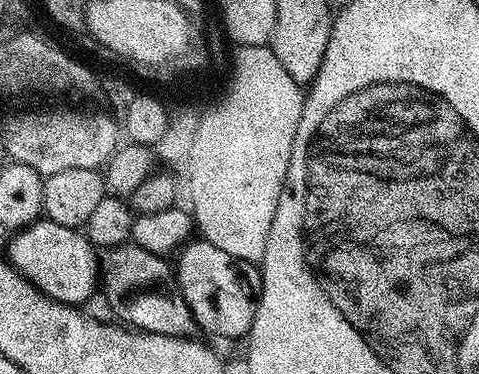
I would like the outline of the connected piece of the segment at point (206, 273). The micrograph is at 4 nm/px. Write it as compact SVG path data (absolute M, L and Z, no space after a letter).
M204 238L191 239L177 253L178 256L178 284L177 291L181 292L190 308L190 315L193 323L199 324L206 332L211 332L214 336L242 336L249 333L254 315L258 309L258 302L262 294L262 274L255 265L239 263L232 258L232 254L220 250L220 246L212 246Z

